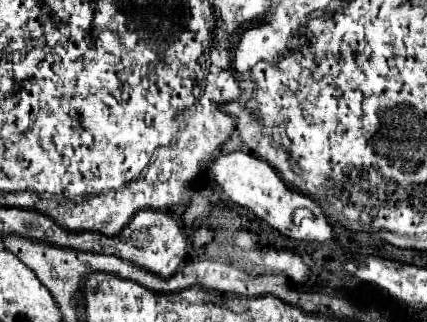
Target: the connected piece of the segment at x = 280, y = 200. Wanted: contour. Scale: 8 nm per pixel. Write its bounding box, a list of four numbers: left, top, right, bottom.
[209,152,335,242]

